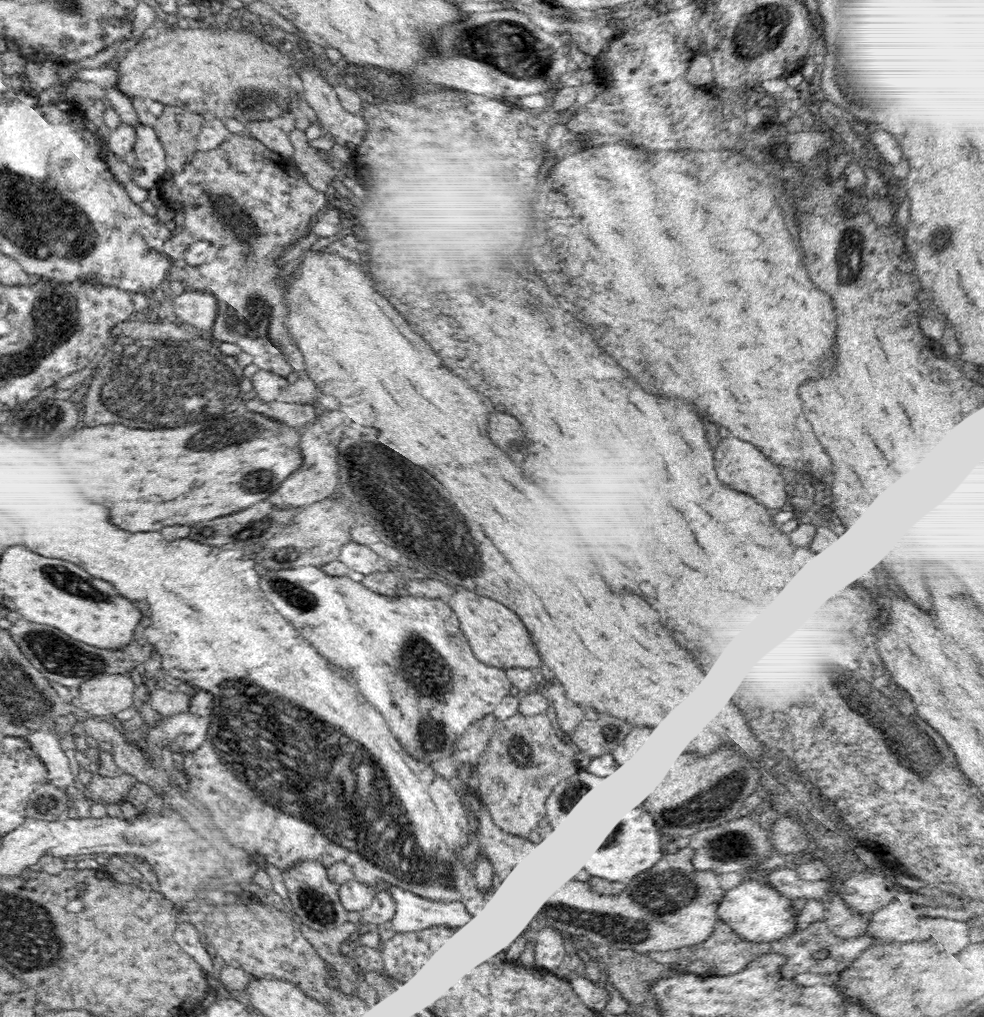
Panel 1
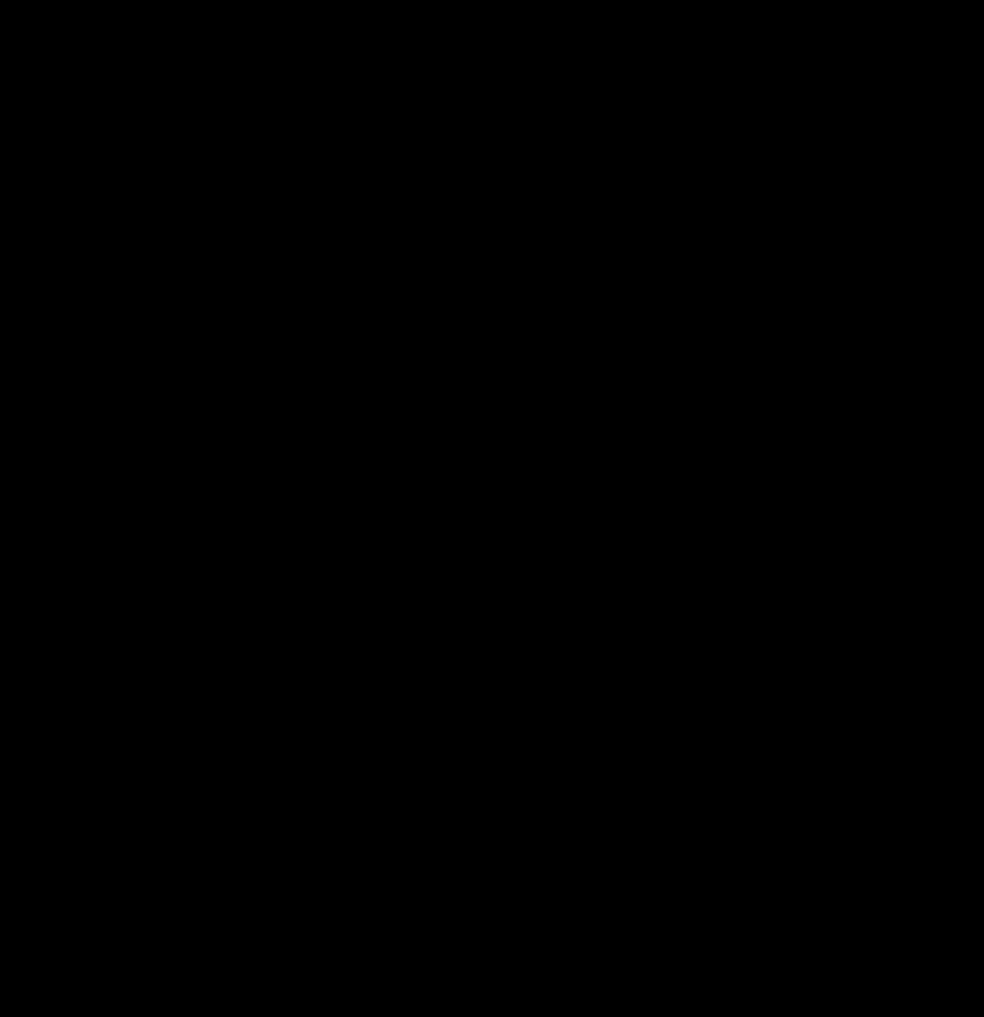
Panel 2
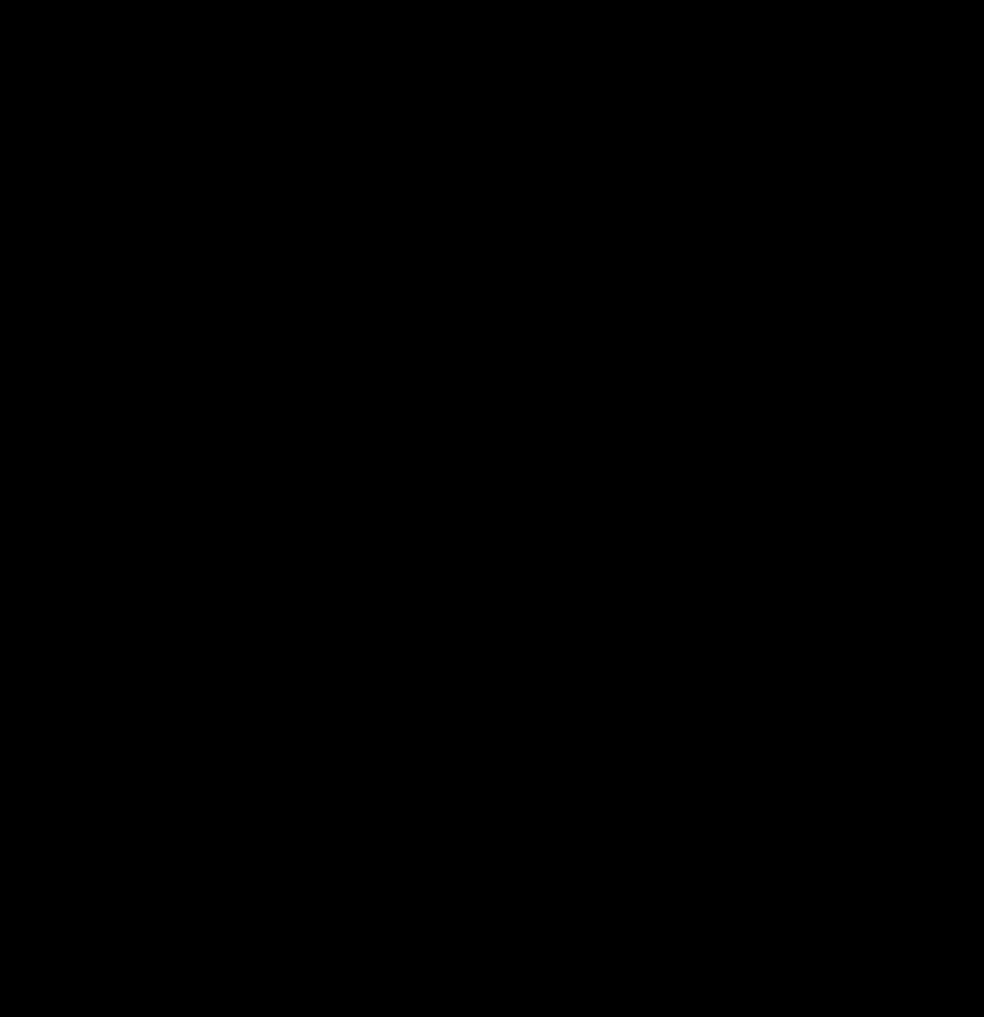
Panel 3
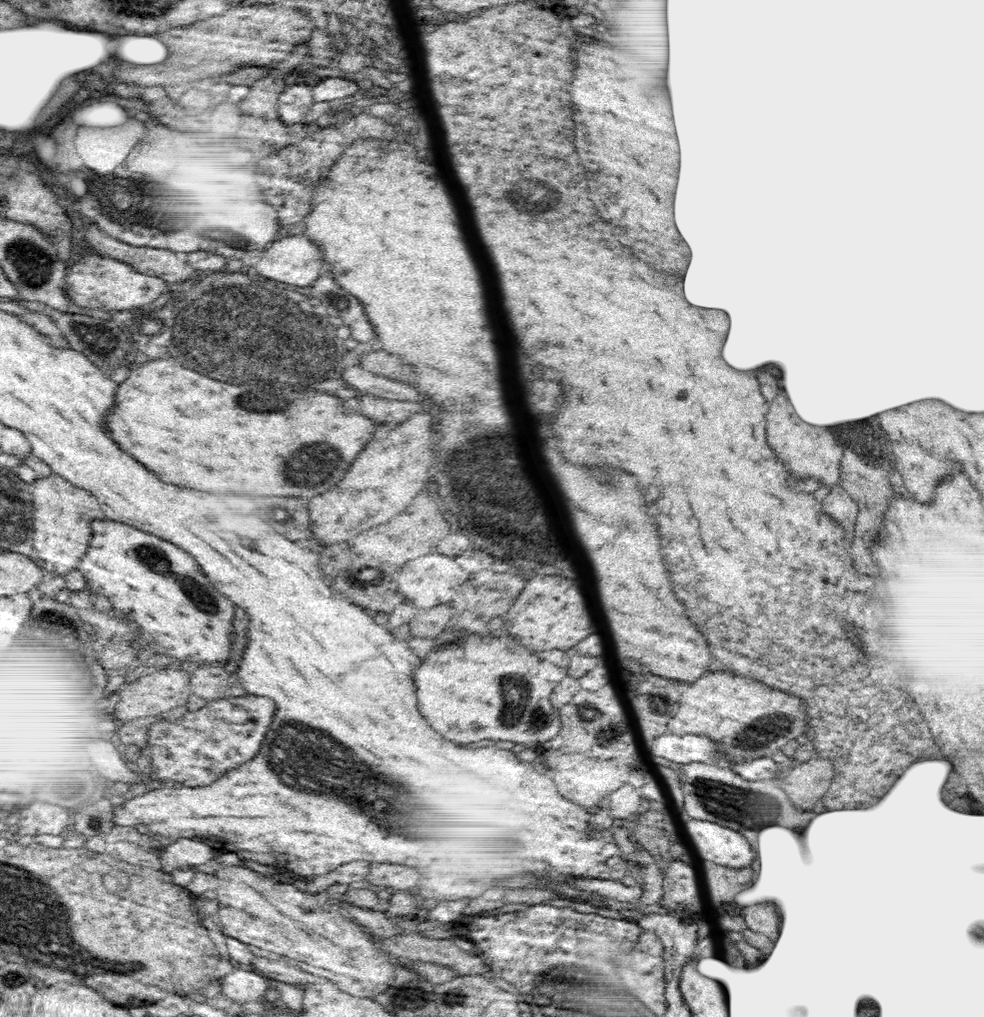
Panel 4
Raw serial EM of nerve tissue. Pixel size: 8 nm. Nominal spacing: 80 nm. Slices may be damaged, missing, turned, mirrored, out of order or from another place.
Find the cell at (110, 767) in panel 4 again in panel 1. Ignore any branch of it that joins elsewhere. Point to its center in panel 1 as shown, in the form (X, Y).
(46, 745)

